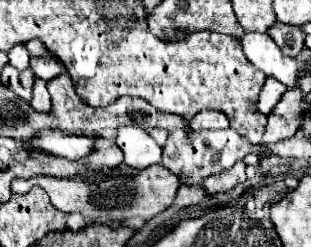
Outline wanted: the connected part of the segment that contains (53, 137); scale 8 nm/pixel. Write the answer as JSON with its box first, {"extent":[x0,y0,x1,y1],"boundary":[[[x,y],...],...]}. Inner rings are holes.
{"extent":[34,130,94,160],"boundary":[[[44,130],[38,134],[38,140],[34,142],[36,148],[42,148],[54,156],[68,158],[68,160],[80,160],[94,150],[94,136],[72,136],[60,130]]]}

